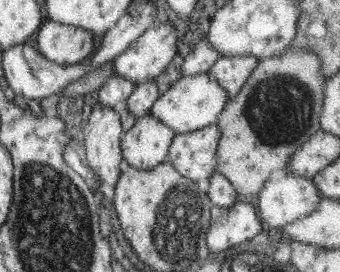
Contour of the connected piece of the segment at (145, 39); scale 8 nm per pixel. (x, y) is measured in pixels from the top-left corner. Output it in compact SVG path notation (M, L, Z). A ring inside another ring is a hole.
M170 21L156 22L150 26L141 37L138 37L126 51L113 60L113 75L139 85L146 81L154 81L167 70L167 67L178 56L177 32Z

